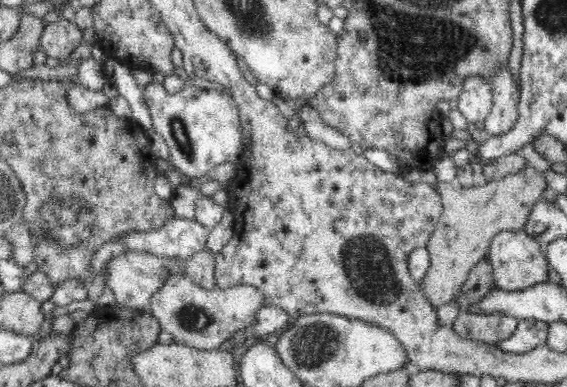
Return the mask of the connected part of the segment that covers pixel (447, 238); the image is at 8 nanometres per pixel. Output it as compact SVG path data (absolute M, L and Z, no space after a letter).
M524 167L518 173L491 180L483 186L464 187L456 181L449 183L438 181L438 191L441 195L443 211L438 220L438 225L425 243L430 259L425 274L421 277L419 287L435 308L450 303L451 300L456 298L473 267L487 258L491 239L499 231L518 230L527 223L532 206L536 203L536 200L543 197L542 193L546 190L546 187L547 183L542 172L532 167Z

